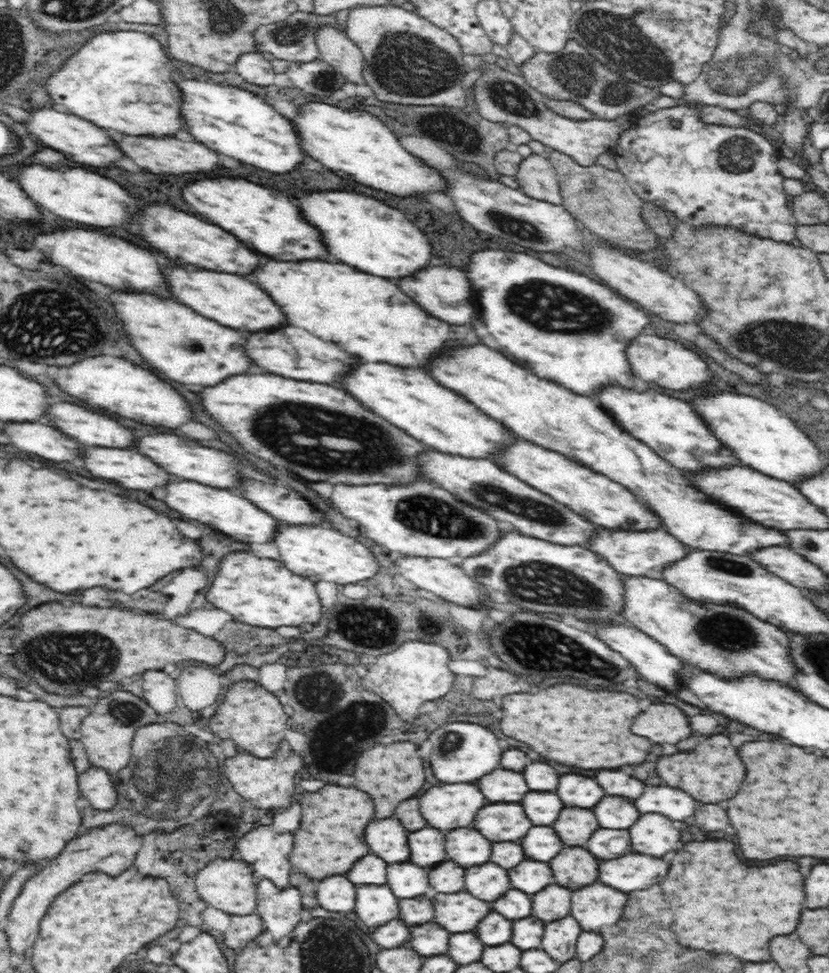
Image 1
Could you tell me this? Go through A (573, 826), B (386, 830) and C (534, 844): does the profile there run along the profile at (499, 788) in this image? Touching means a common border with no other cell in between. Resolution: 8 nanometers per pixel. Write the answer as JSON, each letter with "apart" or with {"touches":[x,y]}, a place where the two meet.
{"A":"apart","B":"apart","C":"apart"}

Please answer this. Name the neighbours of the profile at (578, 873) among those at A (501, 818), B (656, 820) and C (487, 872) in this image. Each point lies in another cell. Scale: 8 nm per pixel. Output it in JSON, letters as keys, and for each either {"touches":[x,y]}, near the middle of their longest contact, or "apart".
{"A":"apart","B":"apart","C":"apart"}

